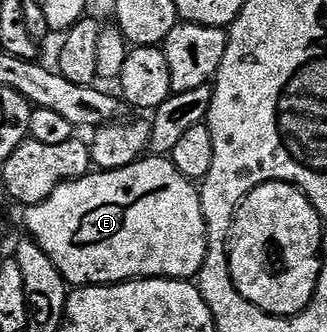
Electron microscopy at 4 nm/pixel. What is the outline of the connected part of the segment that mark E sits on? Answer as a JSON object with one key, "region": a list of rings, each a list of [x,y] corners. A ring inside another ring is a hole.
{"region":[[[150,154],[120,170],[94,170],[79,180],[61,184],[44,202],[21,209],[22,224],[40,250],[52,258],[67,285],[97,286],[155,278],[193,281],[206,257],[206,223],[198,194],[195,181],[180,174],[173,159]]]}

